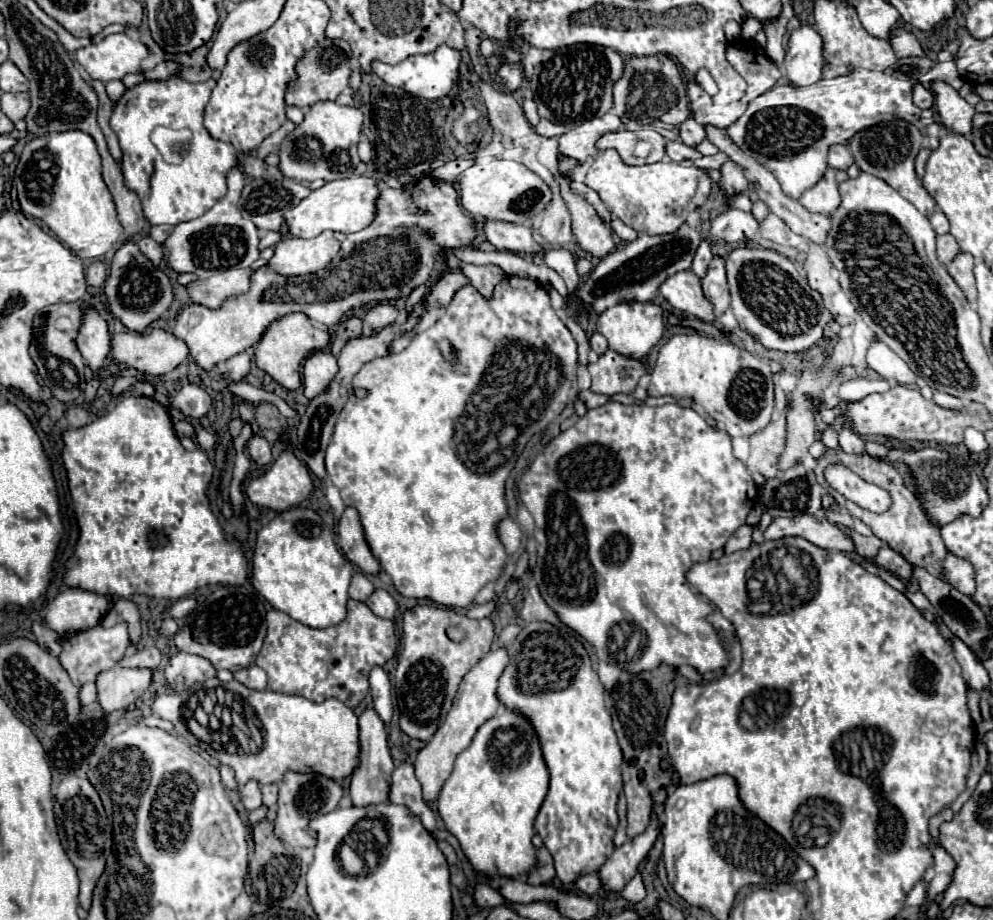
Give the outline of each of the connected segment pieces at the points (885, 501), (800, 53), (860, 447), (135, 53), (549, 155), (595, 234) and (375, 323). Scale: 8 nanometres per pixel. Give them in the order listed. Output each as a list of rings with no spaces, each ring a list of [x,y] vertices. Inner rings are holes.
[[[829,466],[825,470],[825,478],[833,490],[865,510],[883,513],[891,506],[890,495],[886,490],[861,480],[845,466]]]
[[[801,26],[789,38],[789,48],[785,54],[785,72],[791,84],[807,86],[823,76],[825,56],[823,40],[815,26]]]
[[[845,426],[841,430],[841,434],[839,434],[839,446],[847,454],[867,454],[863,438],[859,434],[855,434],[849,426]]]
[[[111,34],[99,44],[89,44],[77,50],[77,60],[85,68],[85,72],[93,80],[109,82],[109,80],[123,80],[125,74],[141,74],[141,60],[149,56],[147,46],[141,40],[133,40],[127,34]]]
[[[545,138],[543,142],[541,142],[541,148],[539,148],[539,152],[537,152],[537,160],[539,160],[539,164],[543,164],[547,170],[549,170],[549,174],[557,180],[557,184],[559,184],[559,180],[555,176],[556,170],[558,170],[558,138]]]
[[[559,156],[559,166],[563,172],[561,196],[563,196],[569,212],[573,214],[575,240],[591,256],[597,256],[597,258],[607,256],[609,252],[613,252],[613,248],[617,248],[617,240],[615,240],[613,230],[601,220],[601,216],[597,216],[597,212],[591,204],[587,204],[581,196],[577,196],[569,190],[569,178],[567,176],[569,176],[569,170],[577,166],[577,160]]]
[[[379,302],[375,304],[373,308],[367,310],[367,314],[363,316],[363,334],[369,336],[369,334],[375,334],[379,328],[395,322],[399,316],[397,308],[387,304],[387,302]]]

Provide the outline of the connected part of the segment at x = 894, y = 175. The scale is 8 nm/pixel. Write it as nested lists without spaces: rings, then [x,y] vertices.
[[[893,120],[893,122],[885,122],[885,124],[877,124],[871,128],[865,128],[861,132],[857,132],[851,140],[849,140],[849,148],[853,152],[855,164],[871,174],[877,176],[881,180],[885,180],[891,188],[895,188],[903,198],[907,198],[921,214],[931,216],[935,212],[935,200],[931,198],[931,194],[923,188],[921,180],[915,174],[915,156],[923,146],[923,136],[921,132],[905,122],[905,120]]]

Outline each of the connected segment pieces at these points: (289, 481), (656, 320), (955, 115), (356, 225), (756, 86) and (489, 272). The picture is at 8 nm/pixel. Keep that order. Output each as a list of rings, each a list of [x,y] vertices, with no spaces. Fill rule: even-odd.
[[[285,448],[265,474],[247,484],[245,494],[261,508],[283,512],[303,502],[311,494],[311,488],[313,484],[307,466],[299,462],[291,448]]]
[[[625,302],[625,304],[615,304],[607,308],[599,318],[597,318],[597,330],[607,338],[609,348],[631,356],[645,360],[649,350],[659,342],[663,336],[663,318],[661,318],[661,308],[655,302]]]
[[[933,82],[931,90],[935,94],[935,112],[939,116],[939,122],[955,134],[961,134],[961,136],[969,134],[975,108],[967,104],[957,94],[957,90],[945,82]]]
[[[351,176],[351,178],[343,178],[343,180],[333,180],[317,190],[313,190],[295,208],[285,210],[283,218],[287,222],[289,234],[297,236],[297,238],[315,238],[323,230],[359,232],[371,224],[371,220],[375,216],[377,196],[379,196],[379,190],[375,186],[375,180],[371,180],[367,176]]]
[[[755,42],[735,44],[735,46],[729,44],[727,60],[747,82],[747,92],[743,96],[743,102],[755,100],[783,78],[783,74],[769,60],[765,50],[761,50]]]
[[[461,262],[459,268],[485,298],[491,298],[495,284],[501,282],[501,278],[505,276],[505,272],[499,266],[471,266]]]

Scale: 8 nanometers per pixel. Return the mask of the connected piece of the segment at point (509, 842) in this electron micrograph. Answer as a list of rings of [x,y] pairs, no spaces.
[[[501,710],[477,730],[471,746],[457,756],[455,770],[437,798],[437,810],[477,874],[519,878],[537,866],[531,842],[533,822],[547,790],[549,772],[533,726],[521,714]]]

